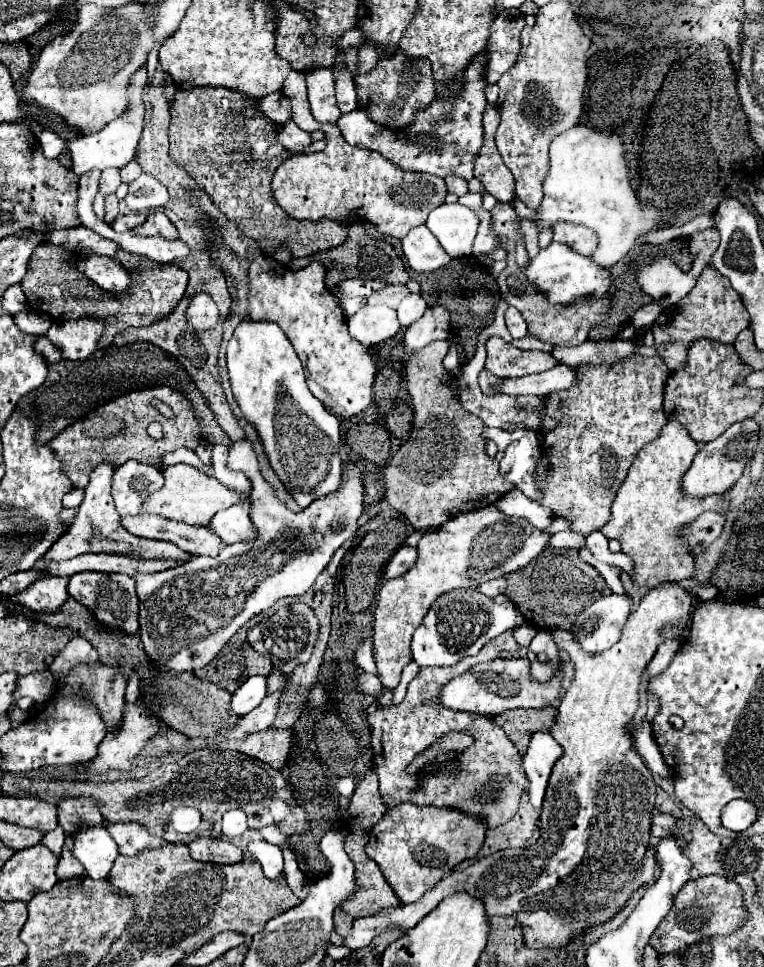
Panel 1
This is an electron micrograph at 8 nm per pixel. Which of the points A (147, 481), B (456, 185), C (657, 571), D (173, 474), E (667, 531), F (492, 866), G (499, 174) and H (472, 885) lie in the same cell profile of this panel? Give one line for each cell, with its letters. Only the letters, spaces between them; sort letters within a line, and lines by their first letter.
A
B
C E
D
F H
G

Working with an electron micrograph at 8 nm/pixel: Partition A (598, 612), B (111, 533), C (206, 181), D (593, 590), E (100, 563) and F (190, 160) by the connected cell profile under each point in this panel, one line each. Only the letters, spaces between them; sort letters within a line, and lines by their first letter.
A
B
C F
D
E

